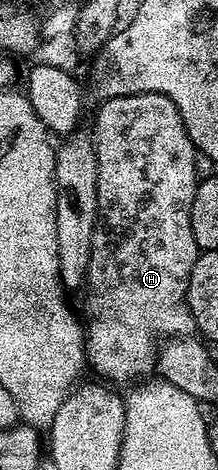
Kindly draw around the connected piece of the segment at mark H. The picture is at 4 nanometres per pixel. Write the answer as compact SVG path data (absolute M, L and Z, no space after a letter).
M144 92L138 96L105 98L100 103L101 109L97 112L97 121L91 125L93 145L97 155L97 189L99 190L97 201L99 202L99 210L97 211L95 230L91 238L91 262L89 263L87 288L88 291L93 291L93 297L89 300L89 321L86 319L83 324L85 358L88 367L90 369L94 368L102 376L98 376L102 381L112 382L114 385L125 384L124 386L129 386L134 382L144 381L154 375L159 341L162 338L189 338L197 332L195 318L192 317L191 308L188 305L188 279L199 253L195 242L195 234L191 230L191 202L195 202L195 190L199 183L196 174L196 158L199 153L197 147L191 142L191 138L187 134L187 126L183 126L183 118L179 114L175 102L171 102L171 98L167 98L163 94Z

